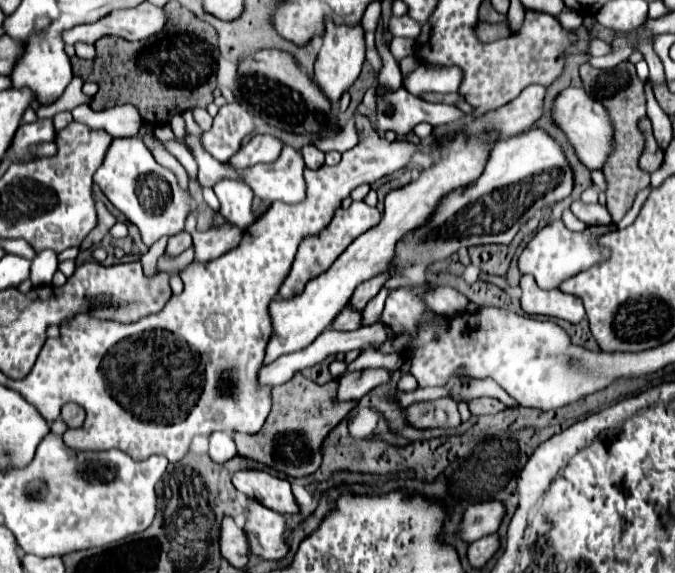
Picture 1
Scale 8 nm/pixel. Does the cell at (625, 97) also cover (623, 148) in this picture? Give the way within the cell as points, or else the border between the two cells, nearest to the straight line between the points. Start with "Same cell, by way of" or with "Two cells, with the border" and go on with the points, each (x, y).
Same cell, by way of (620, 123)

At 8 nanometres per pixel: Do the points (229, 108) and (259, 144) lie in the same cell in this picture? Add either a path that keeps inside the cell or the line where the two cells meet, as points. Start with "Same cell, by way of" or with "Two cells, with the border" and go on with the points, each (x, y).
Two cells, with the border (225, 163), (234, 153), (238, 152), (242, 143), (247, 142), (252, 135), (255, 135), (257, 130)

